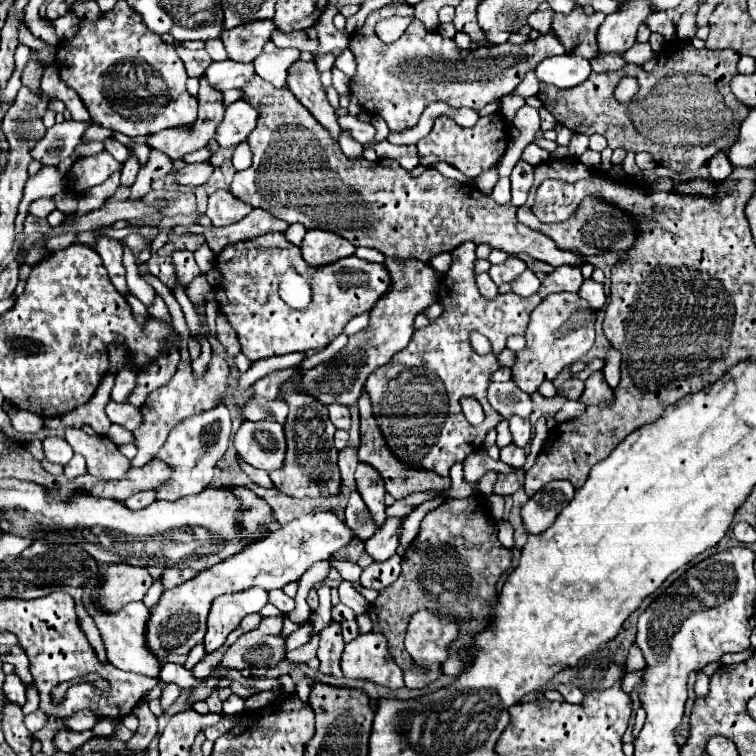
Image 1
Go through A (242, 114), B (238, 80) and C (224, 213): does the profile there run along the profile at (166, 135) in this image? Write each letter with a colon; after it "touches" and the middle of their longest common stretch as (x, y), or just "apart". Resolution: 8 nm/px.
A: touches (221, 122)
B: touches (211, 84)
C: apart

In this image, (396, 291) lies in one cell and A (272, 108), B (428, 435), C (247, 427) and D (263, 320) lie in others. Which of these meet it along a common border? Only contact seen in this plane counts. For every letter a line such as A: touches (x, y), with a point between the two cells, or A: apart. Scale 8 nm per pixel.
A: touches (408, 258)
B: touches (389, 360)
C: apart
D: touches (386, 289)

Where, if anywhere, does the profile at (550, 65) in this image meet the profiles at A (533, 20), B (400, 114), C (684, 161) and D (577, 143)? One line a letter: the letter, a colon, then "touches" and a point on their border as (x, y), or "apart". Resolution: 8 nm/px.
A: apart
B: touches (548, 57)
C: touches (565, 88)
D: apart

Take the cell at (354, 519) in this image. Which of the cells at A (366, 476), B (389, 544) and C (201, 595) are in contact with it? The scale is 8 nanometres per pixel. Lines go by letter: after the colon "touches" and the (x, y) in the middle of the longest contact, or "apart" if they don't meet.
A: touches (367, 507)
B: touches (372, 535)
C: touches (350, 528)

